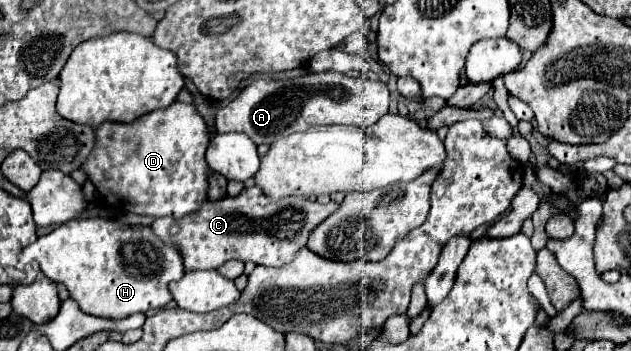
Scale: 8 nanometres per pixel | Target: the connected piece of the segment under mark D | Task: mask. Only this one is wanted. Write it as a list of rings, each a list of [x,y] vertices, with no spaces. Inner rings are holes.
[[[171,103],[167,109],[159,109],[153,113],[147,113],[133,123],[103,123],[95,129],[97,141],[95,147],[85,161],[83,169],[87,171],[89,179],[99,189],[99,195],[109,203],[111,207],[119,207],[121,211],[131,211],[137,215],[151,215],[151,217],[183,217],[193,211],[207,199],[207,173],[209,165],[205,161],[205,149],[209,145],[207,127],[203,117],[193,109],[193,105],[187,103]]]

